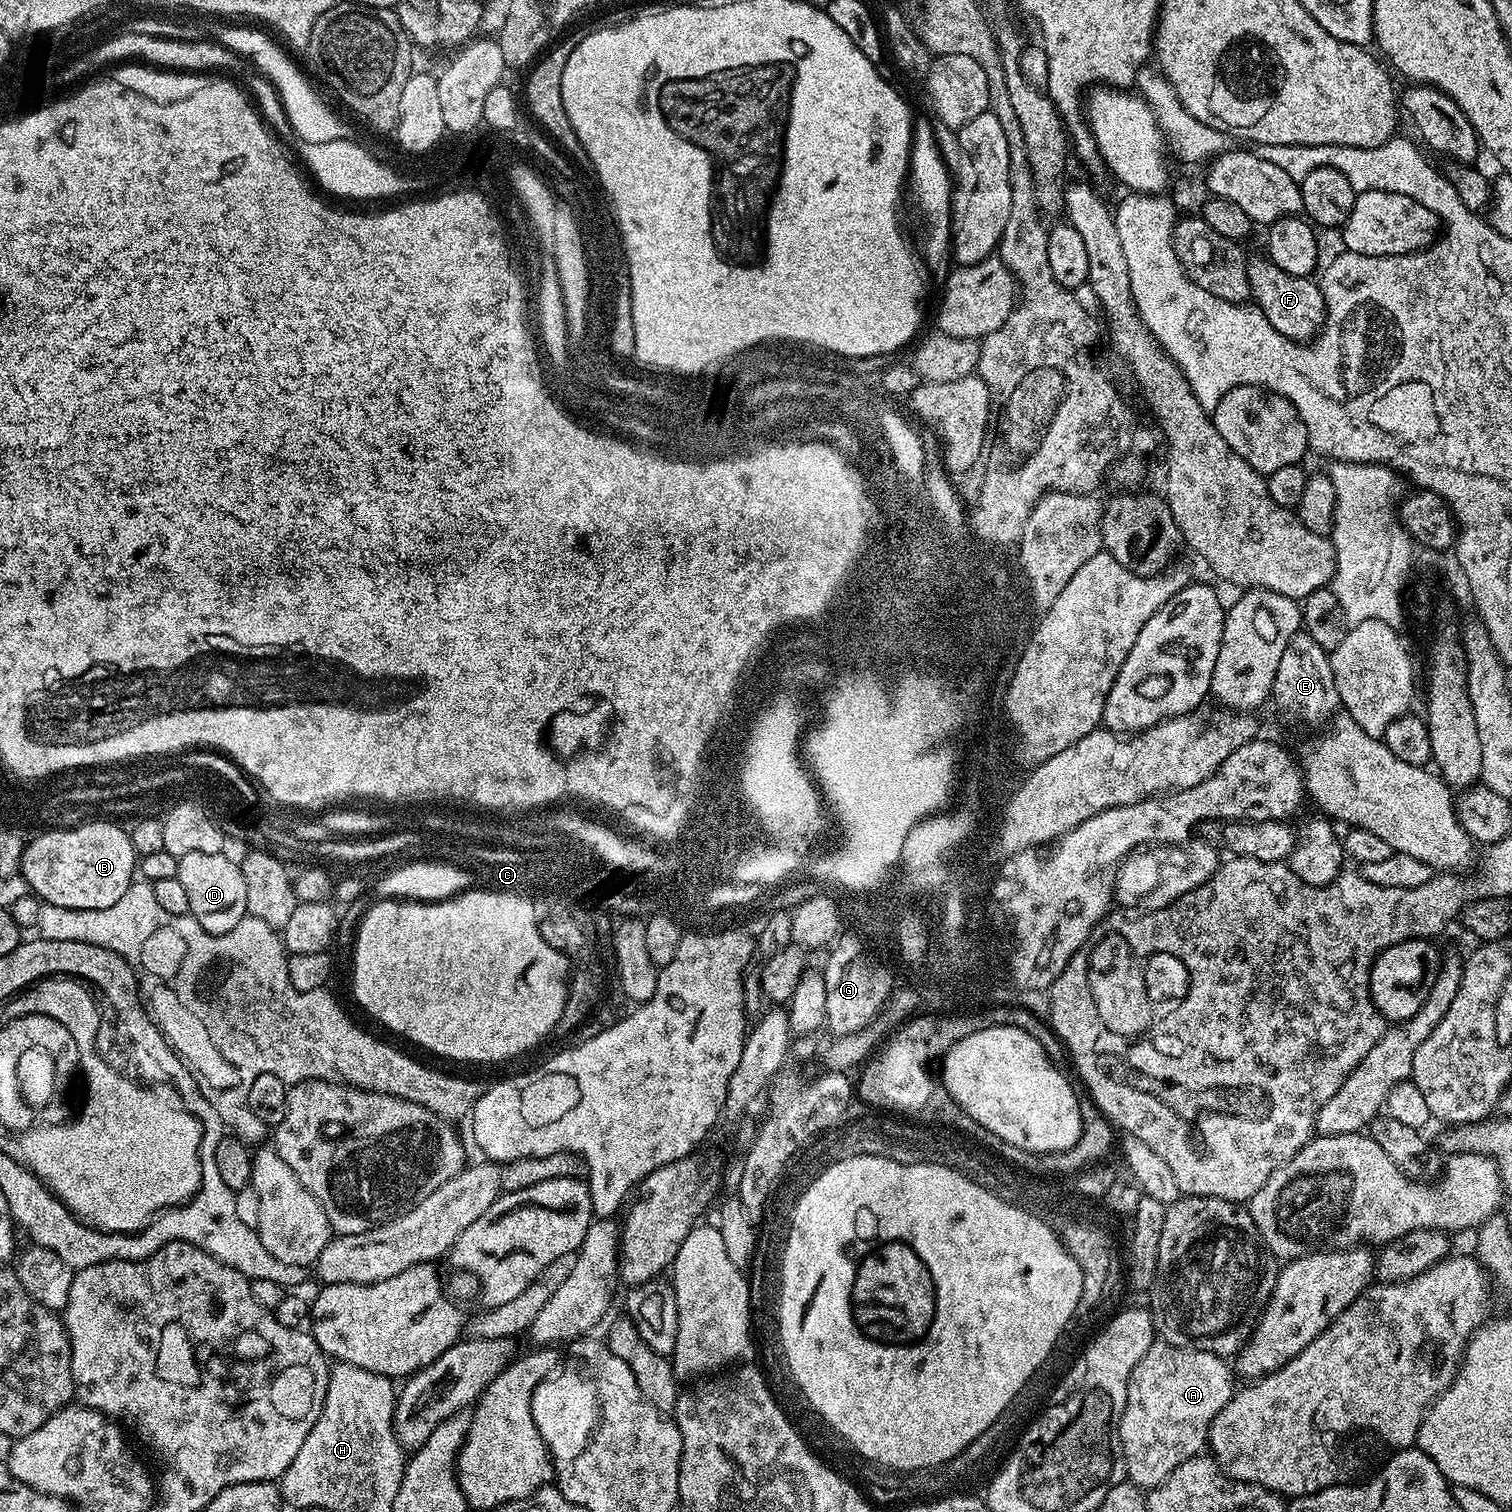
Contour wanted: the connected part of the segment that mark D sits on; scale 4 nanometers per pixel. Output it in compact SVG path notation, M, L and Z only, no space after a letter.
M186 854L180 857L180 870L176 879L182 882L186 894L190 897L191 915L206 930L215 936L221 936L244 921L248 911L246 878L239 863L231 860L228 854Z

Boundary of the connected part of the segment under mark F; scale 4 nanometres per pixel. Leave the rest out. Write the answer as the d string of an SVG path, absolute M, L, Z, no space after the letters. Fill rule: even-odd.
M1264 254L1254 257L1253 260L1251 257L1247 261L1247 267L1248 281L1252 291L1251 299L1254 301L1255 307L1259 308L1260 313L1268 319L1270 326L1274 326L1274 330L1278 334L1282 334L1291 340L1297 342L1311 341L1326 323L1324 295L1320 293L1319 283L1306 276L1291 276L1286 274L1286 270L1278 270L1278 266L1274 266L1274 262Z

